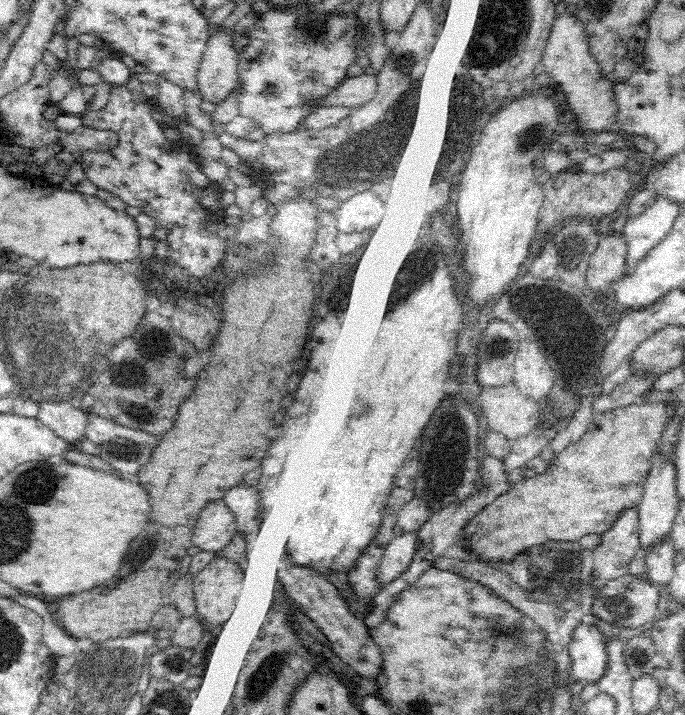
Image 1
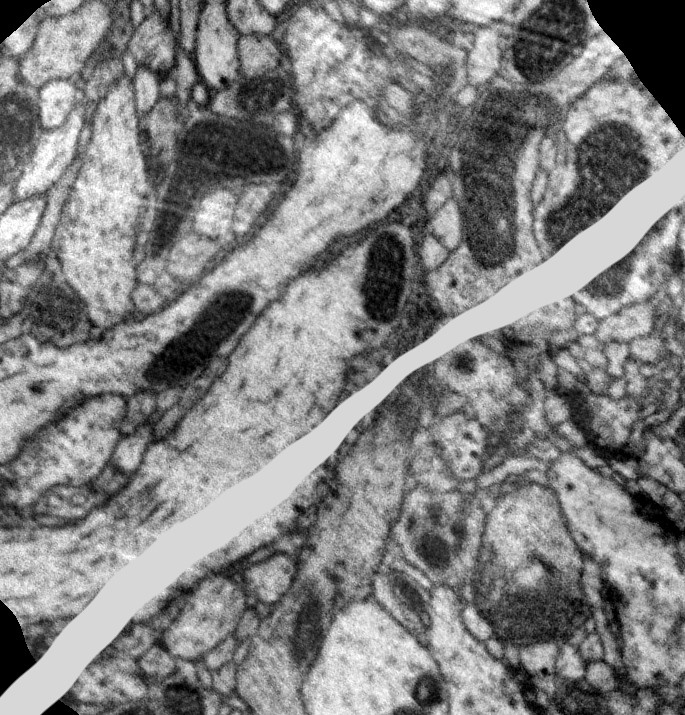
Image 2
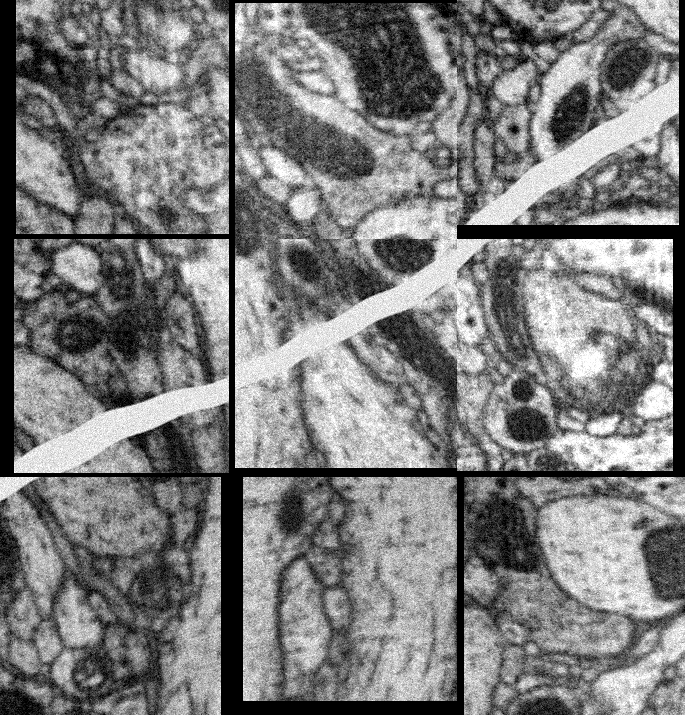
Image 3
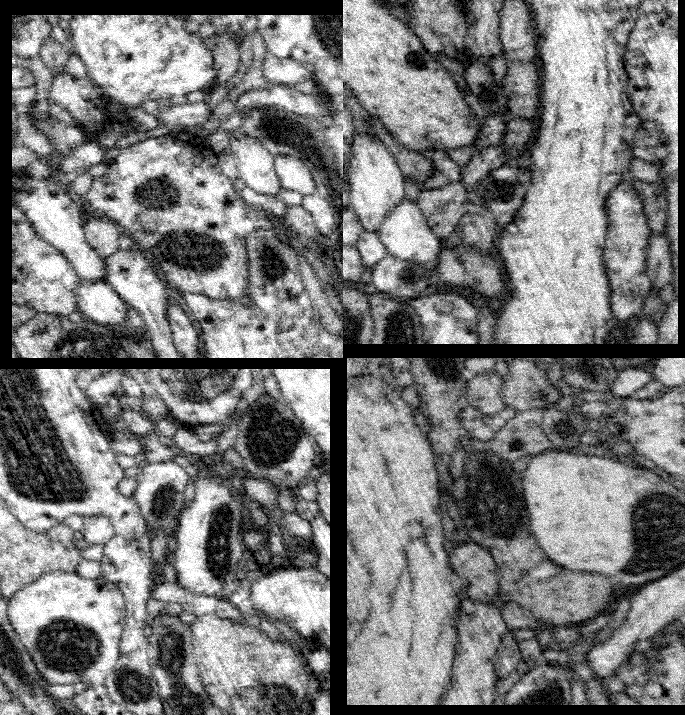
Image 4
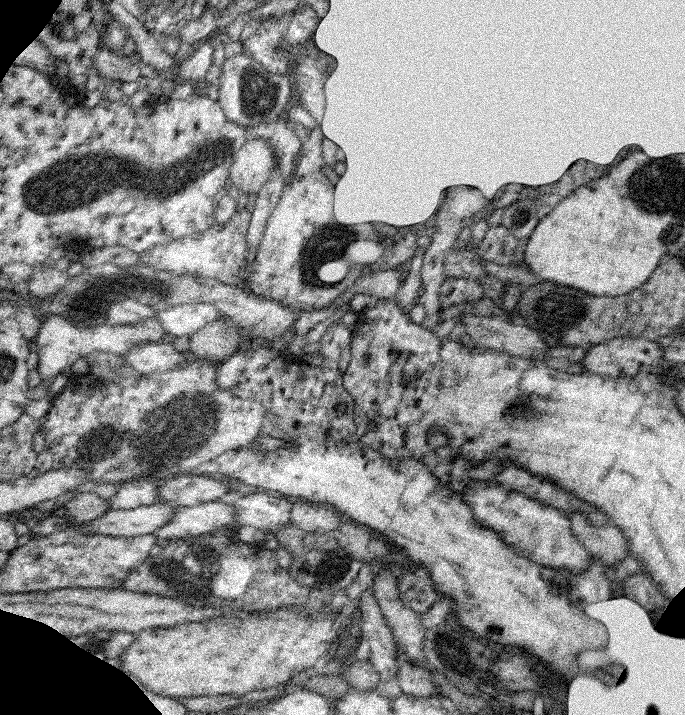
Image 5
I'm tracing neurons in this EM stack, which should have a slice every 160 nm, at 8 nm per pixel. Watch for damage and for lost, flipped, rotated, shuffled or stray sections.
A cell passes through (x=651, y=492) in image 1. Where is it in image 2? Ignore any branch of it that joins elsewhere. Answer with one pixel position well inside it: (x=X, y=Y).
(x=13, y=231)

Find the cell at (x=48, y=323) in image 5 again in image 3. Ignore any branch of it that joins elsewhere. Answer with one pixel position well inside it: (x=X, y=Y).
(x=157, y=76)

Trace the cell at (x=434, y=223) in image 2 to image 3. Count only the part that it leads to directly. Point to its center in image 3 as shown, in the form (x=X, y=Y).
(x=279, y=165)

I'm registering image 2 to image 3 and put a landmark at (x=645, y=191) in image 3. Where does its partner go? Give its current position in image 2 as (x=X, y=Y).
(x=680, y=522)

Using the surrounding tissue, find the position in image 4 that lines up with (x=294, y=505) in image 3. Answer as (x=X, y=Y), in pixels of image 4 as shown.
(x=603, y=130)

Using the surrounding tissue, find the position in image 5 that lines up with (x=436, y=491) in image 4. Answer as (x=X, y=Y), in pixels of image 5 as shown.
(x=503, y=349)

